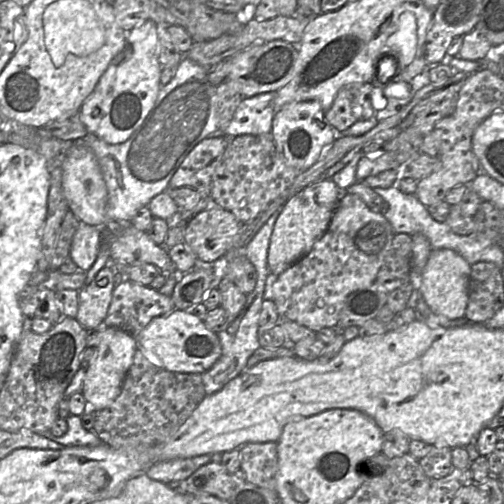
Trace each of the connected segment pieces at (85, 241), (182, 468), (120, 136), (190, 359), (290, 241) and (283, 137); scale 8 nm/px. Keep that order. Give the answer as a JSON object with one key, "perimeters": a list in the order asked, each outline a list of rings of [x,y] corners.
{"perimeters":[[[[81,223],[74,234],[70,257],[79,267],[87,271],[95,262],[102,243],[102,230],[99,227]]],[[[208,454],[160,461],[150,466],[146,470],[146,475],[165,484],[172,481],[184,481],[198,468],[210,462],[211,455]]],[[[146,20],[127,32],[125,48],[112,60],[80,108],[80,118],[89,135],[110,144],[121,144],[142,125],[161,88],[158,46],[158,24],[153,20]]],[[[179,309],[168,314],[154,317],[136,338],[138,347],[156,366],[181,373],[203,373],[210,369],[219,359],[222,348],[215,332],[210,331],[197,316]]],[[[325,179],[306,186],[283,205],[268,249],[268,268],[271,273],[280,275],[311,251],[315,242],[327,231],[340,198],[340,188],[332,179]]],[[[315,100],[285,104],[275,112],[271,129],[277,152],[284,157],[288,165],[299,171],[305,171],[316,163],[339,137],[338,132],[325,119],[321,104]]]]}

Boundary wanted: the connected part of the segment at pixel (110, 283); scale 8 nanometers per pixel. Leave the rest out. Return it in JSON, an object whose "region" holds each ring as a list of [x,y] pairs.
{"region":[[[111,265],[104,266],[94,280],[79,290],[79,305],[76,319],[85,328],[104,325],[115,287]]]}

